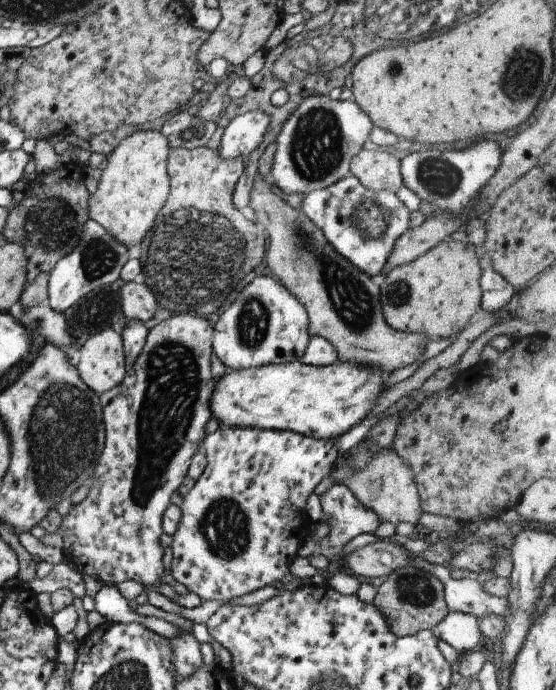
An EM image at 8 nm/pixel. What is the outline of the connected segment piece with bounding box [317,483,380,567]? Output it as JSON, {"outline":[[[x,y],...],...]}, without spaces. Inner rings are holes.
{"outline":[[[335,483],[319,499],[322,507],[322,516],[317,521],[317,525],[326,523],[330,527],[330,533],[319,541],[317,551],[322,553],[329,562],[334,561],[338,567],[341,567],[345,560],[343,557],[349,553],[346,544],[362,533],[373,533],[380,526],[380,518],[378,518],[378,514],[374,510],[366,508],[350,492],[350,489],[343,484]],[[344,548],[346,548],[346,552],[344,552]]]}

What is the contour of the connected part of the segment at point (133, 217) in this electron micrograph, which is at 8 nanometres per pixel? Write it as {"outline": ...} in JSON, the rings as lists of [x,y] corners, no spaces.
{"outline":[[[137,130],[124,138],[104,161],[106,168],[102,169],[96,193],[91,194],[88,201],[88,216],[102,224],[116,242],[122,242],[127,248],[142,242],[167,201],[170,149],[161,131]]]}

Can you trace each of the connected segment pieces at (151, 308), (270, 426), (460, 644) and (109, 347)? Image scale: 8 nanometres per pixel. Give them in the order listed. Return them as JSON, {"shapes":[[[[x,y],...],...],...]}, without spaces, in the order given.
{"shapes":[[[[130,281],[120,288],[120,310],[126,319],[148,322],[158,307],[158,300],[142,281]]],[[[292,361],[270,363],[242,370],[230,371],[226,368],[225,375],[215,380],[214,388],[212,388],[210,412],[212,412],[212,418],[219,420],[220,426],[230,426],[233,429],[292,431],[318,440],[334,441],[370,414],[370,410],[378,404],[380,394],[387,388],[384,386],[386,377],[387,375],[382,370],[358,366],[356,362],[316,366]]],[[[448,611],[448,616],[434,629],[438,637],[448,642],[458,653],[472,650],[482,634],[478,618],[470,613]]],[[[106,327],[91,336],[78,351],[75,363],[80,378],[95,393],[122,384],[126,360],[119,329]]]]}

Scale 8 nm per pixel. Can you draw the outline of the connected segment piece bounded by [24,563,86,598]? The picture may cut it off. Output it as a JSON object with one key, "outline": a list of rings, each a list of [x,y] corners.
{"outline":[[[58,563],[52,568],[48,576],[44,578],[34,577],[31,581],[24,583],[26,590],[32,590],[34,594],[50,593],[58,589],[67,588],[78,598],[85,596],[84,578],[79,573],[79,569],[70,568],[68,564]]]}

